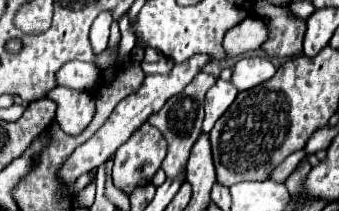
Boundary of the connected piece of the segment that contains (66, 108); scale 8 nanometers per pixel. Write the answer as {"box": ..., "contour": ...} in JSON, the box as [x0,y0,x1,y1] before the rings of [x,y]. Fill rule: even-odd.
{"box":[46,86,94,136],"contour":[[[56,86],[52,88],[46,98],[52,98],[58,104],[58,126],[70,134],[78,136],[94,116],[94,96],[92,94],[78,94],[74,90]]]}

